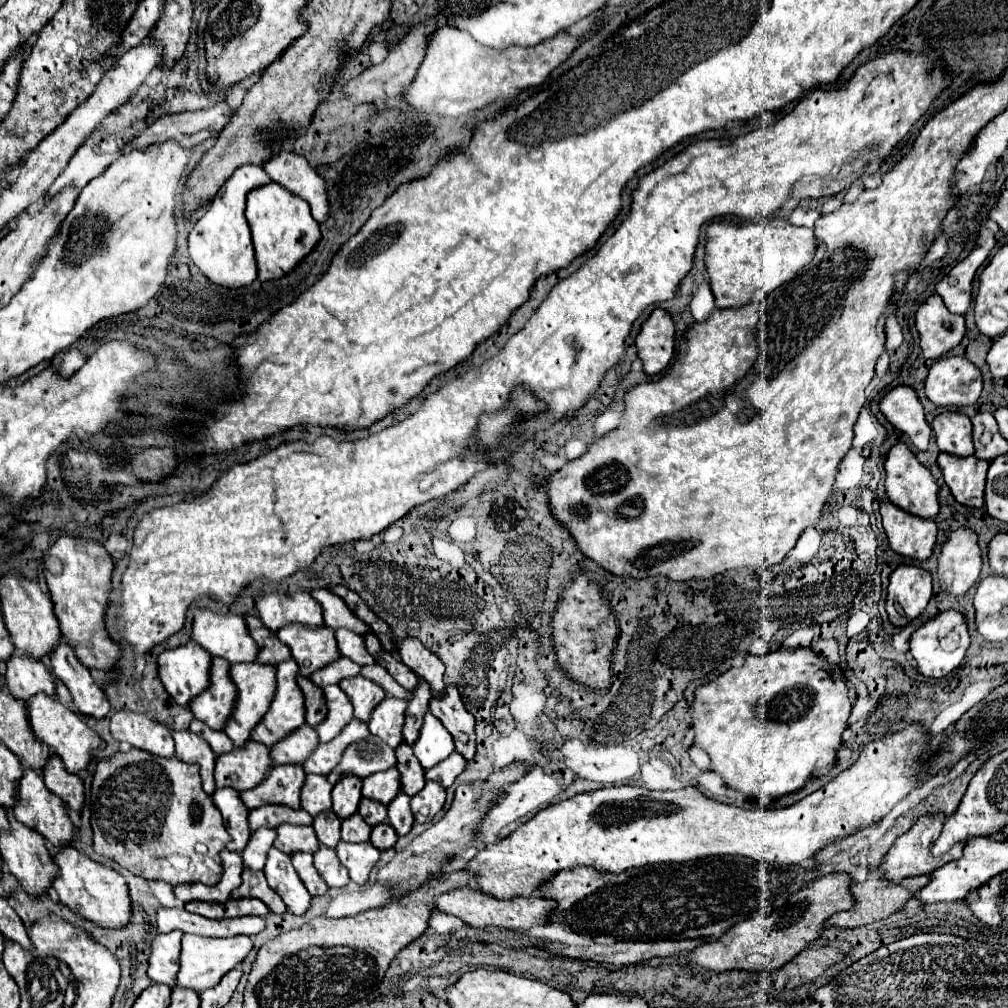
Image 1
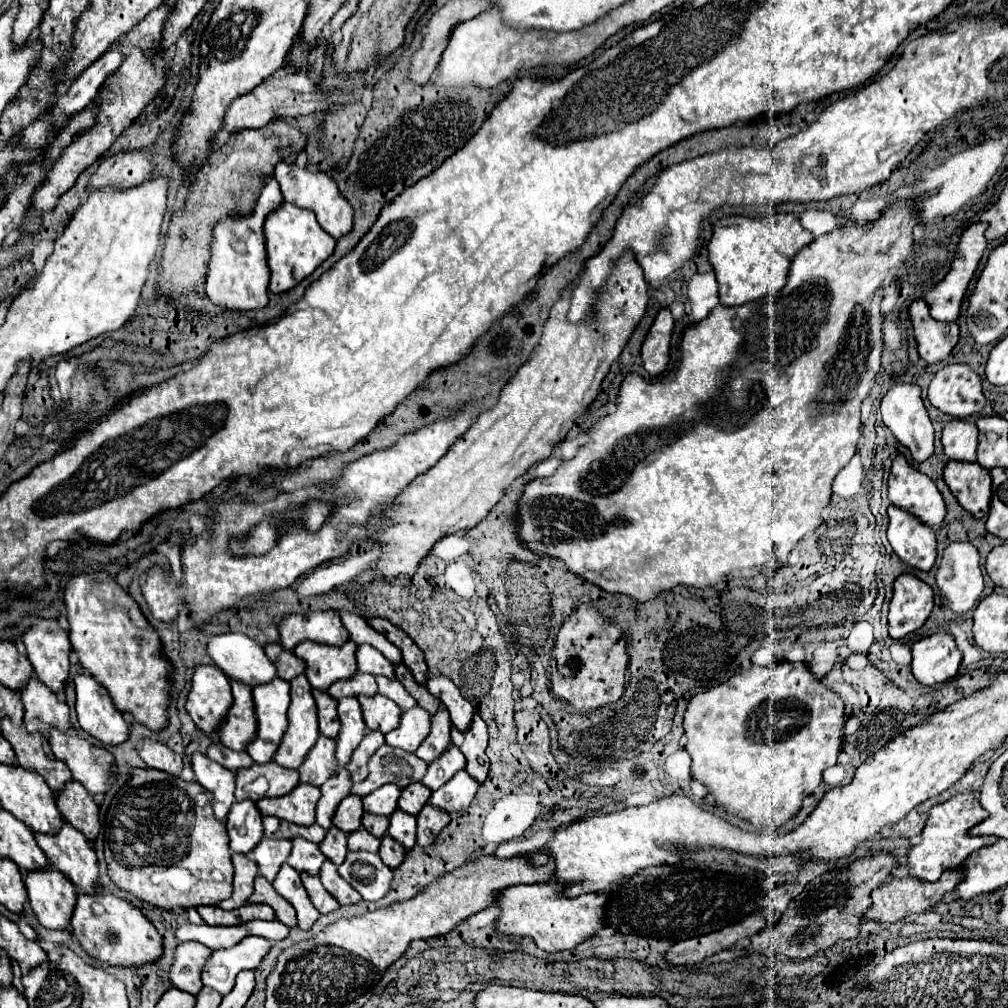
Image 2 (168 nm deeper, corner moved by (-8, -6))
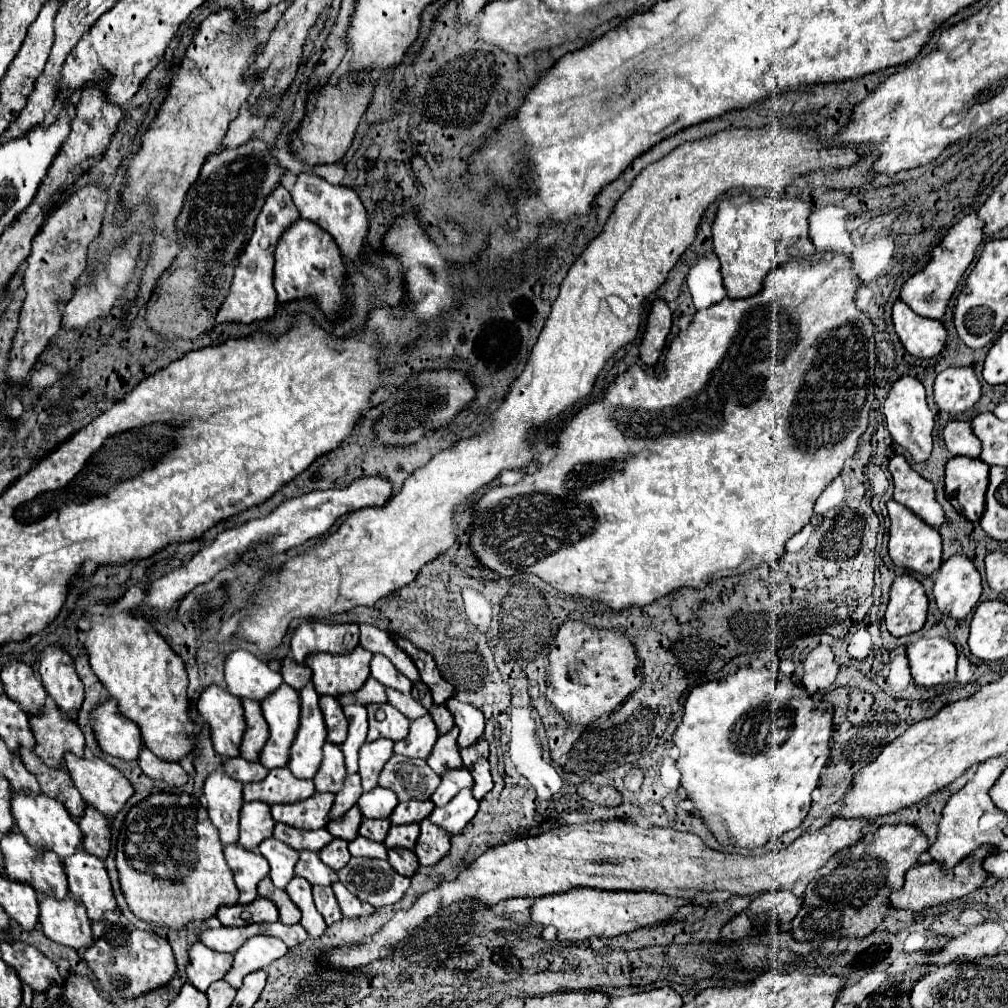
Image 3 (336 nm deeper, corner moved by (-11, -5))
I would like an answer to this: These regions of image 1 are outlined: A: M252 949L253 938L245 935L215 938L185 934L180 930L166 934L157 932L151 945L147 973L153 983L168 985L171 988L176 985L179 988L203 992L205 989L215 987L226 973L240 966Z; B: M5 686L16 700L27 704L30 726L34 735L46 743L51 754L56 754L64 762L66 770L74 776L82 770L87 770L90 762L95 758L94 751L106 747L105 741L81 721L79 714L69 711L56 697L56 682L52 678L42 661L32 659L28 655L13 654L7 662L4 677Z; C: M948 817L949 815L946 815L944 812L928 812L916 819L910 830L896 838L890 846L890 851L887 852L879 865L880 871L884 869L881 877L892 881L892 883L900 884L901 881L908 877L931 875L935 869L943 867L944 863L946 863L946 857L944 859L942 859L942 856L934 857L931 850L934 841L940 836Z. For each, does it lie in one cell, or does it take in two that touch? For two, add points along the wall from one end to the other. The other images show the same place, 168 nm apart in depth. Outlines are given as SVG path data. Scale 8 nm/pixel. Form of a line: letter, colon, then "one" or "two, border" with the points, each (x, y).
A: two, border (185, 934), (180, 940), (179, 969), (176, 973), (176, 984)
B: two, border (54, 694), (38, 692), (27, 704)
C: one

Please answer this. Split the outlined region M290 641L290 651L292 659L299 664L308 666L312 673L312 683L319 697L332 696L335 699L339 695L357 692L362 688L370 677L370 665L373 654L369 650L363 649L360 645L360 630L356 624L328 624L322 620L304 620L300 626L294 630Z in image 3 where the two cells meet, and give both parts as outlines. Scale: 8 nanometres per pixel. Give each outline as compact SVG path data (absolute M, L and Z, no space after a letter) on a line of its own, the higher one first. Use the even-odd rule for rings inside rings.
M304 620L294 630L290 641L292 659L304 664L307 656L316 652L349 654L360 645L360 630L356 624L328 624L322 620Z
M357 645L349 654L330 654L327 652L316 652L307 656L304 661L312 673L312 683L319 697L332 696L335 699L339 695L357 692L362 688L370 677L370 665L373 654L369 650L363 649L361 645Z

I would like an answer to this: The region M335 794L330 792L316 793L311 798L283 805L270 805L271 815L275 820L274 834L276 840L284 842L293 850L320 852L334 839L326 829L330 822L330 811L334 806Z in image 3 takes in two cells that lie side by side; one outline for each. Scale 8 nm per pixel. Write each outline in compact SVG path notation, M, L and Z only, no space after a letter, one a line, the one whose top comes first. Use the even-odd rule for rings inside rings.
M316 793L311 798L283 805L270 805L275 823L299 828L299 830L320 830L330 822L330 811L334 806L335 794Z
M275 823L273 837L297 852L309 850L316 853L334 839L326 828L312 831L299 830L299 828L292 828L283 823Z

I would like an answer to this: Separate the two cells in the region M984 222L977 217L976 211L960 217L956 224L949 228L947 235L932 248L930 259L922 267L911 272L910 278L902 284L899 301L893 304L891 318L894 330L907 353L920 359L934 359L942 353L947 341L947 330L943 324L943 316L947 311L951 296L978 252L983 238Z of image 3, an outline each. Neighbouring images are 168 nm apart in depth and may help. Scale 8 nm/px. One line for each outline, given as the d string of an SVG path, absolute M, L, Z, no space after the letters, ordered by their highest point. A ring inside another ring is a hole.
M974 210L961 216L958 222L949 228L943 240L935 248L932 248L930 259L926 265L922 269L911 272L910 278L902 284L899 301L907 304L920 317L942 320L949 301L952 300L951 296L962 279L962 274L966 272L978 252L979 244L984 240L983 225L984 222L977 217Z
M903 301L892 308L892 324L907 353L920 359L934 359L942 353L948 336L942 320L920 317Z

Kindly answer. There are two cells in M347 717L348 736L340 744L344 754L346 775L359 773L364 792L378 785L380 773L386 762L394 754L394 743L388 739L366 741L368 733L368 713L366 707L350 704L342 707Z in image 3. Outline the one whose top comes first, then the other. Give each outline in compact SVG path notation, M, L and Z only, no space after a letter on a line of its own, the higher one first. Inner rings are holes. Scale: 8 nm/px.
M350 704L342 710L347 717L348 736L340 747L344 754L346 775L350 775L358 773L359 752L368 733L368 713L366 707L359 704Z
M391 740L365 741L360 749L358 761L358 773L364 792L369 792L378 785L380 773L393 754L394 743Z

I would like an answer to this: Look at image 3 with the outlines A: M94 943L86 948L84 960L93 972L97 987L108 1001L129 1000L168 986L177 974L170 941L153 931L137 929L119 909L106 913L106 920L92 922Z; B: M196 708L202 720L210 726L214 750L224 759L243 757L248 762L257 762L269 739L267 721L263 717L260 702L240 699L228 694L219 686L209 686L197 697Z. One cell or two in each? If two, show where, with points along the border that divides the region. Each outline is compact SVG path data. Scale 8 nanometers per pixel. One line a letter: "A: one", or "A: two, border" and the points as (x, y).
A: one
B: two, border (242, 699), (241, 705), (245, 728), (239, 748), (240, 756)

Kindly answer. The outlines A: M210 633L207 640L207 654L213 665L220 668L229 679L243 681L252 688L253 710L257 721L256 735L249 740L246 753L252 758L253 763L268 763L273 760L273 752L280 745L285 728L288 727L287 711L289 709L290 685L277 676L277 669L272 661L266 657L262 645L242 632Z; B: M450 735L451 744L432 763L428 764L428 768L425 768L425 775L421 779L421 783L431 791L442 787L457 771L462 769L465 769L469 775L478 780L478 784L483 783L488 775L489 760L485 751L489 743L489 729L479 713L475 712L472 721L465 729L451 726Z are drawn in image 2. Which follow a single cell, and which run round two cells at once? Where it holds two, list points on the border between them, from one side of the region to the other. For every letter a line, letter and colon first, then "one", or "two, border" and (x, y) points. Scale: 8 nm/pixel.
A: two, border (277, 676), (274, 676), (268, 682), (258, 683), (250, 687)
B: two, border (451, 742), (458, 747), (463, 755), (465, 768)

